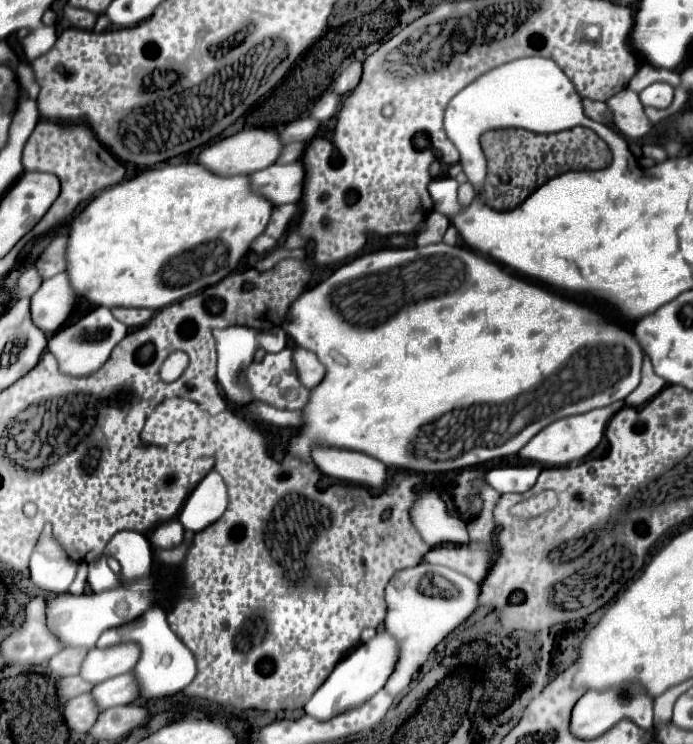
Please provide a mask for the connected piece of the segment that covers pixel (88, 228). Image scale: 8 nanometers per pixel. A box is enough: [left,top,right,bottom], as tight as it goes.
[67,163,273,309]

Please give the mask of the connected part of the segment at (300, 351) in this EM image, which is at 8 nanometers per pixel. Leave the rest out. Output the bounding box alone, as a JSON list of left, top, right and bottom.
[293,347,325,389]

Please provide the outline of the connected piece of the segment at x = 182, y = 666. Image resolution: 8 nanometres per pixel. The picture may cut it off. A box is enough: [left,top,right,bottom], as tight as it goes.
[113,605,197,697]

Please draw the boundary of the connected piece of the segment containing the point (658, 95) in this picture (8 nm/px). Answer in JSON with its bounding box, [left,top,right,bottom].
[641,83,673,109]

